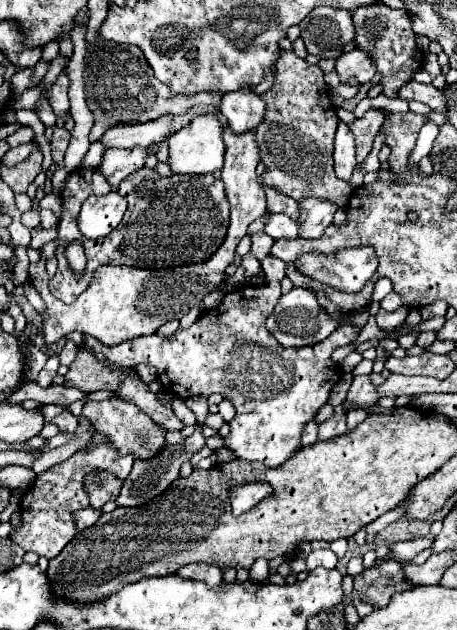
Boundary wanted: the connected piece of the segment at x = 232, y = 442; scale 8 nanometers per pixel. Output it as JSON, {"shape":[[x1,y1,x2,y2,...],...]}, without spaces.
{"shape":[[266,256,262,260,262,272,266,278,264,284,242,286,228,292,218,308,200,314,190,328,178,328,170,336,158,332,140,336,112,348,86,336,84,346,104,364,134,368,144,362,156,366,164,392,172,396,186,400,190,396,222,394,236,408,224,446,238,458,276,468,300,448,304,424,326,404,332,386,342,376,340,366,330,358,332,350,354,342,360,328,352,324,338,326,326,340,304,348,286,348,278,344,266,328,266,318,282,296,280,280,286,276,286,264,274,256]]}

